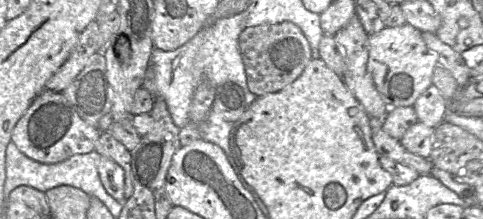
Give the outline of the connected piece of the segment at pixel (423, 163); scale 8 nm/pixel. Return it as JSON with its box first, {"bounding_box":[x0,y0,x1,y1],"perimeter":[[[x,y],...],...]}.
{"bounding_box":[372,120,433,174],"perimeter":[[[374,120],[372,140],[380,156],[385,156],[395,162],[406,165],[416,170],[419,174],[430,174],[433,165],[428,158],[409,152],[399,140],[391,137],[381,127],[382,120]]]}

